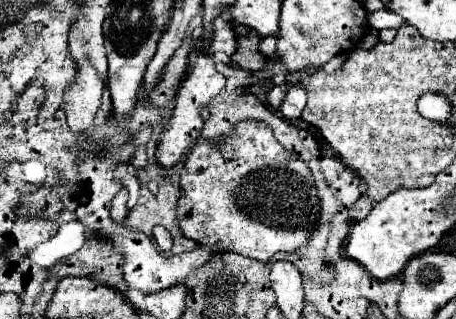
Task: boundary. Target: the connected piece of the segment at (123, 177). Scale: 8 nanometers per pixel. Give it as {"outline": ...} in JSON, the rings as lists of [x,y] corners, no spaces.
{"outline":[[[128,161],[120,163],[114,169],[114,181],[118,181],[122,187],[126,187],[129,193],[127,207],[128,210],[136,205],[140,195],[140,181],[138,181],[138,169]]]}

